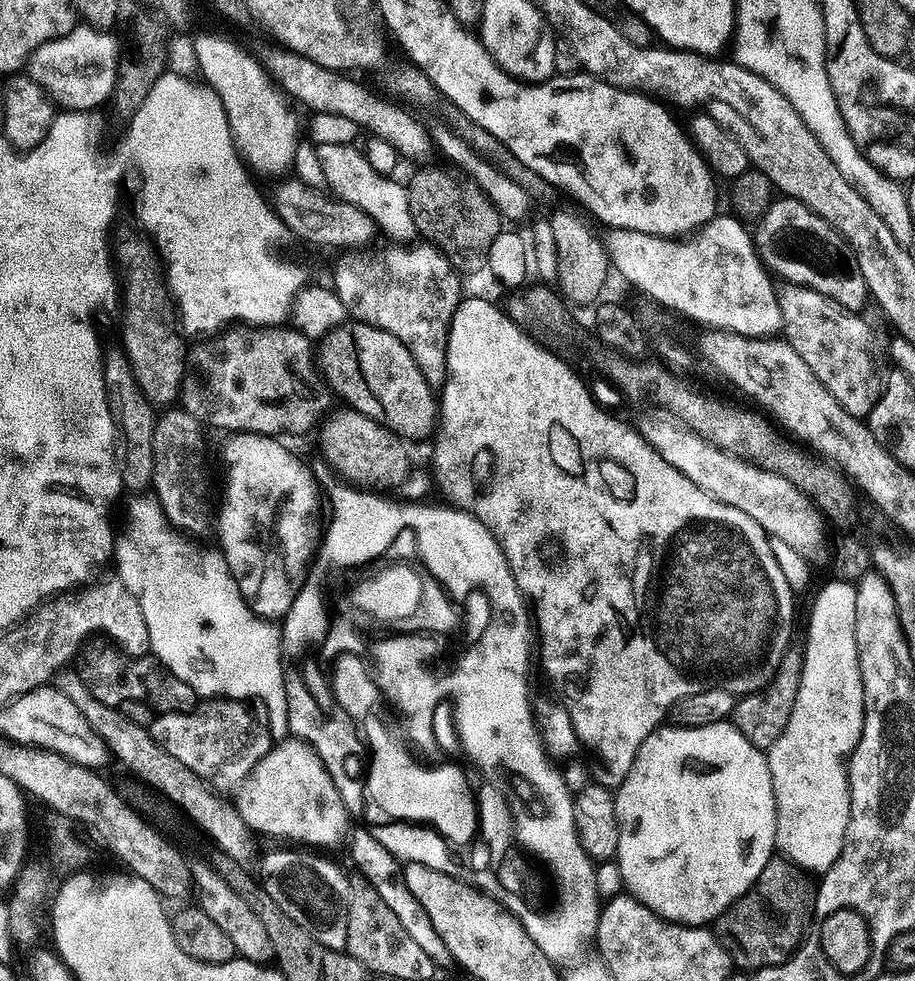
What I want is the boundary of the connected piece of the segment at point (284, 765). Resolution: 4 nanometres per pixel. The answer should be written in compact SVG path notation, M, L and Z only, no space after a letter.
M284 738L277 746L269 747L268 752L254 766L252 773L247 776L238 789L240 797L234 800L242 822L251 828L253 833L265 832L268 836L277 836L280 840L297 840L297 845L312 846L317 844L317 849L328 850L339 842L348 826L348 812L345 797L336 788L332 775L321 760L320 753L311 743L295 738Z

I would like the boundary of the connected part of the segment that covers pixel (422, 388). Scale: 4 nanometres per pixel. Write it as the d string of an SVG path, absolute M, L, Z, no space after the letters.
M363 323L360 349L365 359L365 375L370 376L369 390L375 400L380 400L380 408L388 412L385 425L405 442L424 440L428 435L429 439L438 428L438 400L407 346L394 334Z

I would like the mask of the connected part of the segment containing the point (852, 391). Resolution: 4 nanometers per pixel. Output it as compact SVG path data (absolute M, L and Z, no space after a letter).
M781 283L776 288L776 297L784 323L783 339L796 351L798 358L802 358L802 362L814 370L818 382L830 390L832 397L850 415L867 417L874 399L873 392L870 392L874 364L864 362L863 358L874 354L874 346L872 332L863 320L863 315L846 312L841 304L835 304L830 298L818 294L818 290L797 284Z

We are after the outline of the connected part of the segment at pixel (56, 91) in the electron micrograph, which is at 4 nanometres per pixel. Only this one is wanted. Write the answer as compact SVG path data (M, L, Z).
M77 23L68 36L51 40L39 48L27 65L26 72L44 93L61 109L70 112L92 112L99 104L113 99L120 74L120 44L108 30Z

